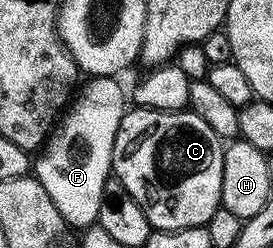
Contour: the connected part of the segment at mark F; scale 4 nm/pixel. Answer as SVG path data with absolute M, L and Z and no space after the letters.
M116 78L85 81L43 147L41 158L34 162L35 178L46 188L54 208L62 212L62 220L76 232L87 231L99 223L100 209L106 201L104 189L108 178L110 182L113 177L114 140L118 140L118 128L122 128L126 113L124 90L118 83Z

